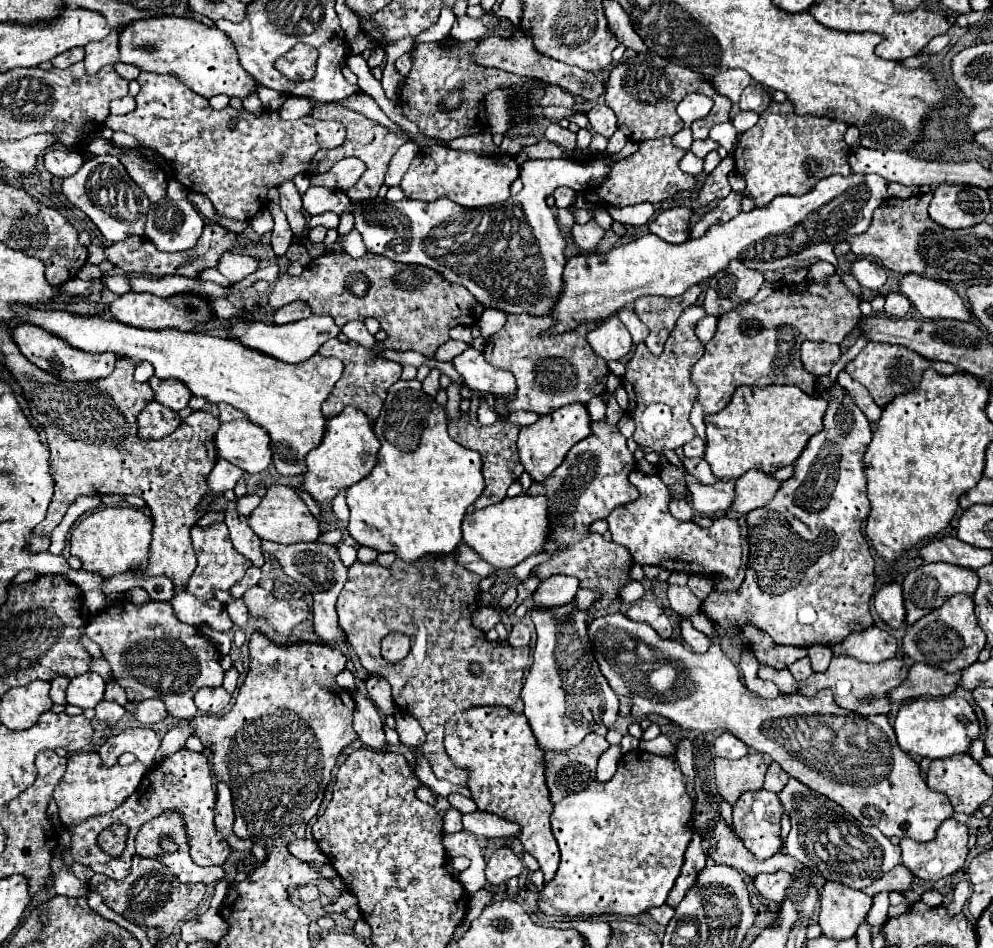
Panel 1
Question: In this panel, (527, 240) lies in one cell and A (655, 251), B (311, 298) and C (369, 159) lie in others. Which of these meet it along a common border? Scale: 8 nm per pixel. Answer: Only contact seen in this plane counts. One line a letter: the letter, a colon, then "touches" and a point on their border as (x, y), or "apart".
A: touches (561, 288)
B: touches (435, 271)
C: touches (359, 202)

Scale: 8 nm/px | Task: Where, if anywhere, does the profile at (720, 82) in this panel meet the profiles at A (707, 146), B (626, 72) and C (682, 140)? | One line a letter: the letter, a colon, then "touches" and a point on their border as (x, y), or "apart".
A: apart
B: touches (719, 93)
C: apart

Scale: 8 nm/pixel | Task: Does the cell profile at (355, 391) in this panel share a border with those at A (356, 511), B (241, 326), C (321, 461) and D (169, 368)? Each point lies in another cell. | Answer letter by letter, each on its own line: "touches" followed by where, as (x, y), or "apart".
A: touches (385, 399)
B: touches (325, 342)
C: touches (355, 407)
D: touches (335, 382)

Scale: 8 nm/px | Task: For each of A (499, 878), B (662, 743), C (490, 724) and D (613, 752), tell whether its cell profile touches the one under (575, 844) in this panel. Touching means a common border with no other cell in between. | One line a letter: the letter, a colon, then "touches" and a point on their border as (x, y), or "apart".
A: apart
B: touches (656, 754)
C: touches (556, 844)
D: touches (613, 774)

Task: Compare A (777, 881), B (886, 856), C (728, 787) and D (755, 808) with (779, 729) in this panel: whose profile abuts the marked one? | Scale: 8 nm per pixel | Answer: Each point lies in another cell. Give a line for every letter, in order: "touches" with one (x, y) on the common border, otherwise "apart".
A: apart
B: touches (841, 807)
C: touches (756, 751)
D: apart

